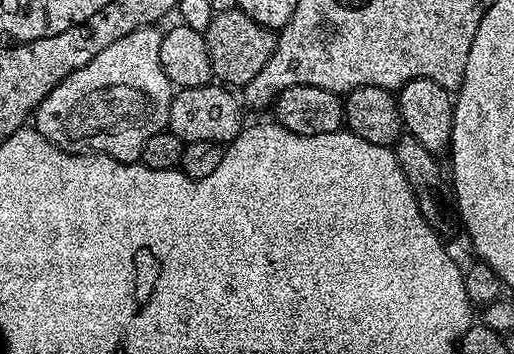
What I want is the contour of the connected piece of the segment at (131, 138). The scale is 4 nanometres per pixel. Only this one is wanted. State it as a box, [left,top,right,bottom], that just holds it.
[35,26,175,164]

